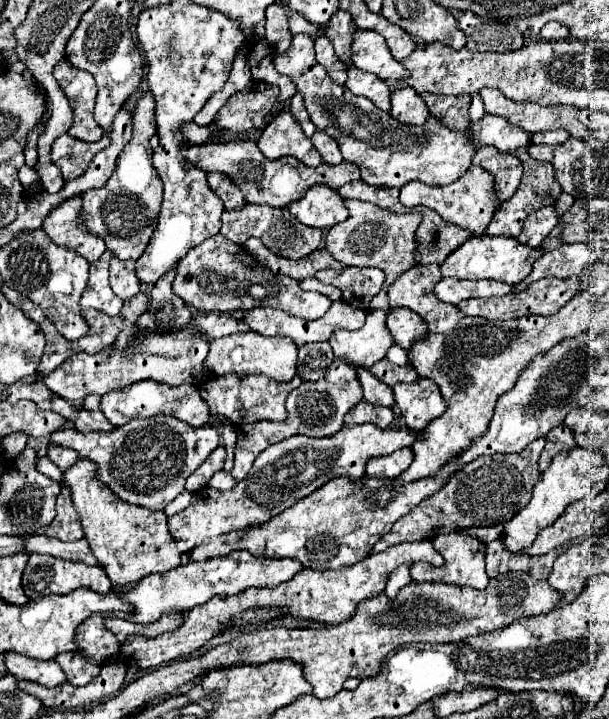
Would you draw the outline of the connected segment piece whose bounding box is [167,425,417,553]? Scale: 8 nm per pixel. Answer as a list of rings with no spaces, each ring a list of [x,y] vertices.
[[[375,425],[343,427],[339,433],[323,439],[293,435],[269,445],[255,459],[251,475],[247,475],[233,489],[217,491],[207,487],[195,493],[187,509],[169,517],[169,531],[179,551],[187,553],[195,545],[209,543],[223,533],[247,527],[251,523],[265,523],[333,477],[347,475],[351,481],[359,481],[365,475],[365,467],[371,457],[381,457],[401,447],[411,447],[411,439],[415,439],[415,435],[417,433],[409,429],[379,429]]]

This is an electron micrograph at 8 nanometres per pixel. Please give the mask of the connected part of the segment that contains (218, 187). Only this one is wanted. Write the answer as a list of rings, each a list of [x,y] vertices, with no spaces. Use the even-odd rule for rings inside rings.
[[[211,173],[211,175],[207,175],[207,181],[209,181],[209,187],[213,189],[213,193],[223,201],[225,209],[241,207],[245,203],[243,195],[239,195],[239,189],[225,175]]]

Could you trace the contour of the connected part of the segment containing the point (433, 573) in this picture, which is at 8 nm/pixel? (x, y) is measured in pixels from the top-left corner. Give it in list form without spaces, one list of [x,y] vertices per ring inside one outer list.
[[[449,533],[449,535],[437,535],[433,539],[435,549],[443,555],[445,565],[433,567],[429,563],[415,563],[411,567],[411,579],[417,583],[429,581],[429,583],[447,583],[447,585],[461,585],[461,587],[473,587],[483,589],[489,583],[489,577],[485,573],[485,543],[463,535],[463,533]]]

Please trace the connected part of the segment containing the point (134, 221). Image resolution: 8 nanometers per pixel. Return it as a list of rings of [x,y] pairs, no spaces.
[[[149,91],[141,93],[137,105],[133,109],[133,137],[123,147],[117,157],[117,167],[101,189],[89,189],[83,193],[81,219],[85,231],[101,237],[107,249],[119,259],[139,259],[145,251],[159,215],[159,205],[163,199],[163,183],[159,179],[157,169],[153,167],[153,151],[149,147],[149,139],[157,133],[155,123],[155,99]]]

